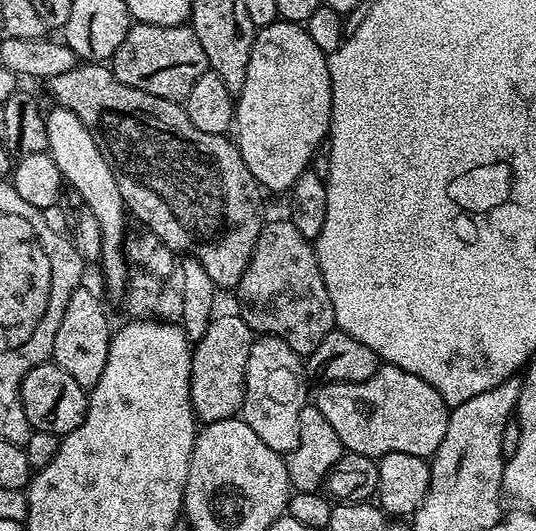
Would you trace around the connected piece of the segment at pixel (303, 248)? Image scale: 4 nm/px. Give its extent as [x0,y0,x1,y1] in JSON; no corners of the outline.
[236,217,336,357]

